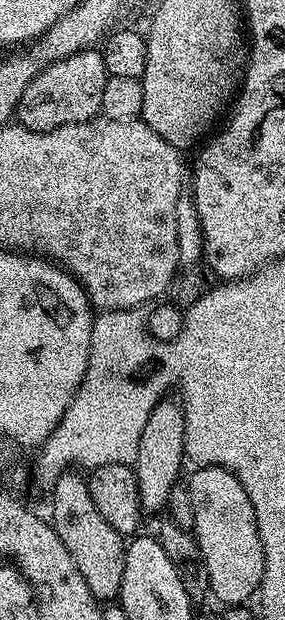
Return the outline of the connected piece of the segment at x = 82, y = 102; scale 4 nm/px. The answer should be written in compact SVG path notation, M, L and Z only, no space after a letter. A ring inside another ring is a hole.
M98 49L77 51L75 55L69 55L60 61L50 63L24 89L24 97L20 97L18 102L17 122L30 131L51 131L52 129L60 129L60 125L83 123L95 118L102 109L100 96L104 93L106 78L108 76L104 69L104 57L101 50Z

